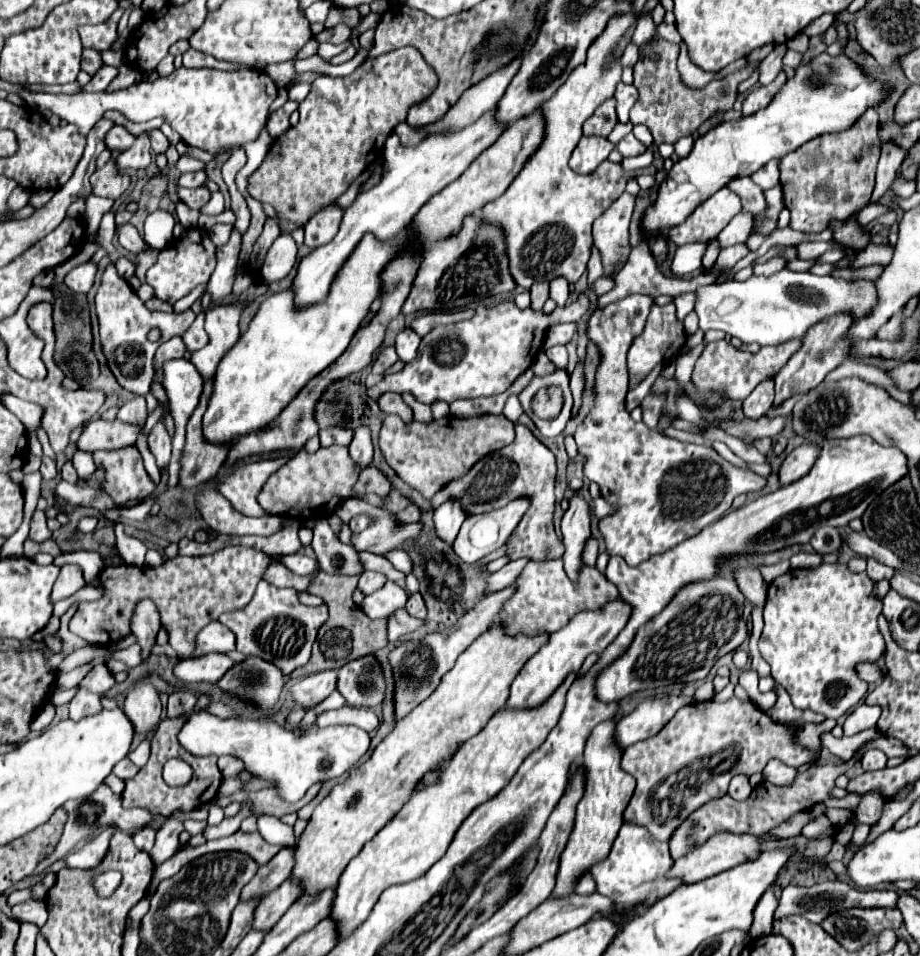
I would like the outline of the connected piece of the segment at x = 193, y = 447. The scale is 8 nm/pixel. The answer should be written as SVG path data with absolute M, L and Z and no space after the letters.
M206 380L204 392L200 396L200 404L190 416L190 422L186 426L186 446L180 460L182 488L202 486L202 482L214 478L220 472L220 468L226 464L226 454L230 446L206 446L206 442L202 442L202 416L210 402L210 394L212 394L212 380Z

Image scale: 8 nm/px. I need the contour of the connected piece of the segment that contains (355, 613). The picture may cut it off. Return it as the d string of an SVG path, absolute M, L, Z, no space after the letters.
M318 572L318 578L314 578L314 582L310 582L310 586L306 588L308 594L316 594L322 596L326 606L328 606L328 620L324 622L324 626L320 628L318 634L326 634L332 628L346 628L352 634L352 652L350 652L350 660L354 658L362 658L366 654L372 654L374 650L380 650L388 644L386 638L386 620L370 620L364 616L364 612L354 604L352 600L352 592L354 592L354 584L358 584L358 576L336 576L336 574L326 574L326 572Z

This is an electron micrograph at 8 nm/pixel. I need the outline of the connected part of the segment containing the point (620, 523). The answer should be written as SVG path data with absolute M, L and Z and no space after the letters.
M630 294L622 300L616 300L604 308L598 308L590 322L588 322L588 338L590 342L598 344L602 350L602 362L596 376L596 406L594 410L582 420L582 424L574 432L574 440L578 444L578 452L586 456L584 462L584 476L600 486L600 494L606 502L618 508L614 516L600 520L600 532L606 538L606 548L610 554L622 556L630 566L638 566L640 562L648 560L654 554L662 554L676 544L684 542L686 538L698 534L708 524L716 522L722 514L728 512L732 500L740 494L760 492L766 486L766 478L734 466L726 462L712 446L696 446L678 442L668 438L666 434L658 434L648 426L636 424L624 408L624 398L628 392L628 370L626 370L626 352L632 340L644 330L646 316L650 314L652 306L650 296Z

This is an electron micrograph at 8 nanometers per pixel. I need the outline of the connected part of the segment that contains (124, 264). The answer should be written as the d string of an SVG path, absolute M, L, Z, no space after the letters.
M120 257L114 265L118 271L118 274L124 279L128 279L132 275L134 275L134 271L136 268L135 264L125 257Z

